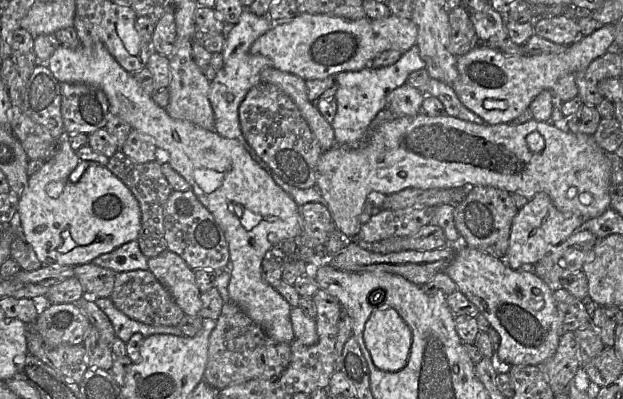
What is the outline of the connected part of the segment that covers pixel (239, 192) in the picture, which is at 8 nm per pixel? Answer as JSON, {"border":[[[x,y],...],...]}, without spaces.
{"border":[[[101,42],[94,43],[91,47],[83,47],[82,44],[79,48],[68,48],[63,45],[60,45],[54,53],[49,58],[46,65],[49,67],[55,78],[63,83],[85,83],[90,84],[95,87],[100,88],[107,96],[109,102],[109,111],[111,114],[114,114],[124,121],[126,121],[132,129],[138,130],[146,135],[149,135],[153,138],[157,148],[167,154],[167,161],[170,166],[178,172],[191,186],[191,190],[194,192],[198,200],[212,213],[212,215],[217,220],[218,224],[222,228],[226,240],[229,246],[230,252],[230,263],[229,269],[225,271],[229,271],[230,273],[230,282],[228,286],[229,295],[231,298],[231,302],[235,303],[239,306],[255,323],[257,323],[262,330],[272,339],[291,344],[294,339],[294,331],[292,327],[290,312],[291,305],[287,302],[287,300],[270,284],[268,284],[264,278],[263,270],[262,270],[262,262],[265,258],[266,253],[276,244],[287,240],[294,239],[301,235],[302,232],[302,217],[300,214],[300,207],[296,204],[293,198],[286,193],[283,189],[281,189],[271,178],[271,176],[262,169],[249,155],[243,145],[235,140],[235,139],[227,139],[219,136],[215,131],[205,130],[201,127],[198,127],[188,121],[184,120],[176,120],[171,118],[165,109],[159,107],[152,98],[152,95],[148,95],[136,82],[132,73],[126,71],[117,60],[108,52],[106,47]]]}

